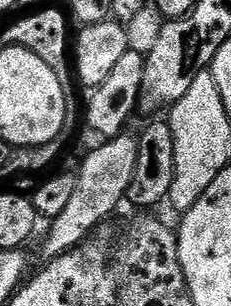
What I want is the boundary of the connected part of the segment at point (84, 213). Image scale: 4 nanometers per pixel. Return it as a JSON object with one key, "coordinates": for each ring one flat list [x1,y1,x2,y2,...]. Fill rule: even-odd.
{"coordinates":[[134,134,115,135,112,139,103,139,100,147,95,147,83,159,75,175,75,184,70,200,62,213,50,220,47,236,43,239,44,260,61,257,66,251,73,250,80,243,87,242,100,230,99,227,127,197,129,181,133,181,133,169,137,169,138,138]]}

